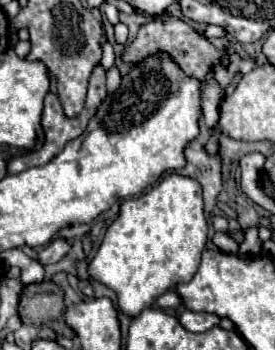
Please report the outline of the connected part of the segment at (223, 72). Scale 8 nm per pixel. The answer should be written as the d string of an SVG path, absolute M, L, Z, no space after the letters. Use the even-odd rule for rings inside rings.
M169 16L169 18L155 18L151 22L145 22L141 28L139 28L139 34L137 38L125 46L121 58L129 64L137 64L149 56L155 56L159 52L165 52L171 56L171 60L191 78L199 80L201 84L207 84L207 74L211 74L215 78L215 82L225 90L229 88L231 80L237 76L237 74L247 74L256 67L255 62L251 58L241 58L237 52L229 52L229 64L223 66L223 56L225 56L225 50L213 46L201 32L197 32L193 26L189 26L185 20L181 18L175 18L175 16Z

